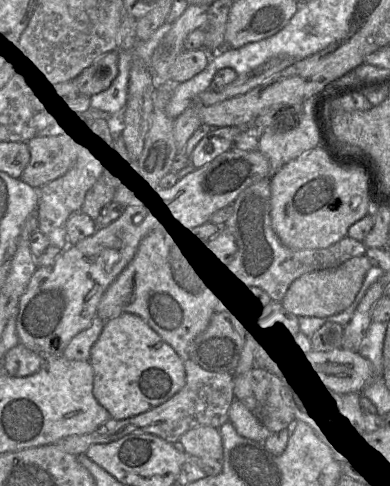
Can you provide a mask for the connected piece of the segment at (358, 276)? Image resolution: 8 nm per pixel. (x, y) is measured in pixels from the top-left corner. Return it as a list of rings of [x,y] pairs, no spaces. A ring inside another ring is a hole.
[[[362,255],[353,257],[335,268],[304,274],[292,282],[282,302],[298,317],[320,318],[341,313],[353,303],[371,268],[370,260]]]

